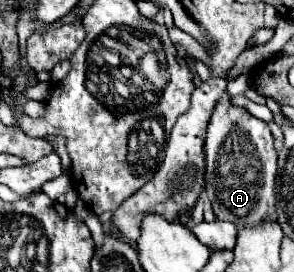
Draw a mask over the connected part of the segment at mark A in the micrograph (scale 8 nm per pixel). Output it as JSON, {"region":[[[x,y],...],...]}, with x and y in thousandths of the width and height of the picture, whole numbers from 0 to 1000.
{"region":[[[762,338],[707,449],[701,493],[701,713],[741,809],[830,831],[884,816],[905,787],[939,801],[939,596],[946,566],[912,456],[864,434],[830,390],[789,390],[782,346]]]}

